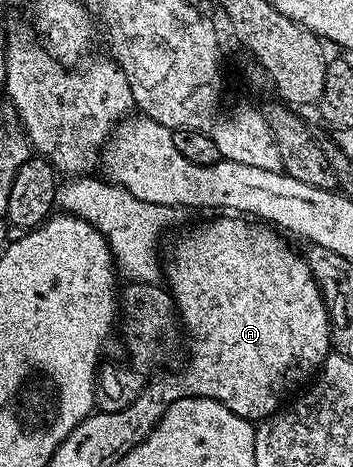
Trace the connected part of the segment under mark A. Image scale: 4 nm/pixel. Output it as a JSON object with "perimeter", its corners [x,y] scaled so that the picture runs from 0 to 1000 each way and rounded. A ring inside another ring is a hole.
{"perimeter":[[[618,460],[609,465],[618,465],[609,473],[584,473],[575,482],[555,484],[541,495],[538,507],[521,510],[496,529],[493,550],[482,559],[482,576],[476,567],[476,593],[482,585],[476,625],[493,638],[493,660],[501,677],[507,681],[516,677],[516,696],[527,702],[530,717],[538,719],[538,775],[504,801],[470,799],[462,807],[439,805],[422,818],[419,831],[433,837],[436,850],[465,854],[470,867],[487,865],[490,859],[501,859],[510,850],[646,854],[654,869],[677,872],[674,867],[686,867],[686,876],[680,874],[686,895],[711,906],[731,906],[782,882],[802,865],[805,852],[799,848],[810,842],[810,822],[819,816],[833,824],[844,824],[864,807],[881,805],[878,809],[887,809],[909,792],[912,775],[941,754],[935,675],[912,625],[901,621],[901,610],[890,604],[878,565],[867,561],[867,552],[853,540],[841,542],[827,527],[810,525],[813,510],[785,488],[751,478],[722,478],[686,460]],[[705,807],[708,833],[686,835],[686,816],[703,814]]]}

